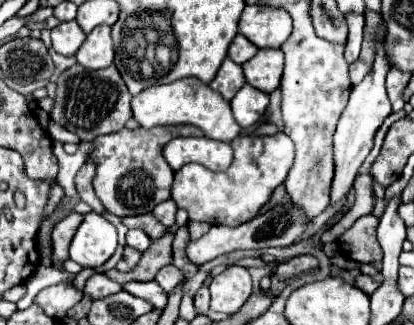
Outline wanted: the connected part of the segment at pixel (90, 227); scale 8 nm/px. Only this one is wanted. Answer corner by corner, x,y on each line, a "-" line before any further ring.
89,212
71,240
71,260
85,268
103,266
117,248
117,230
103,216

